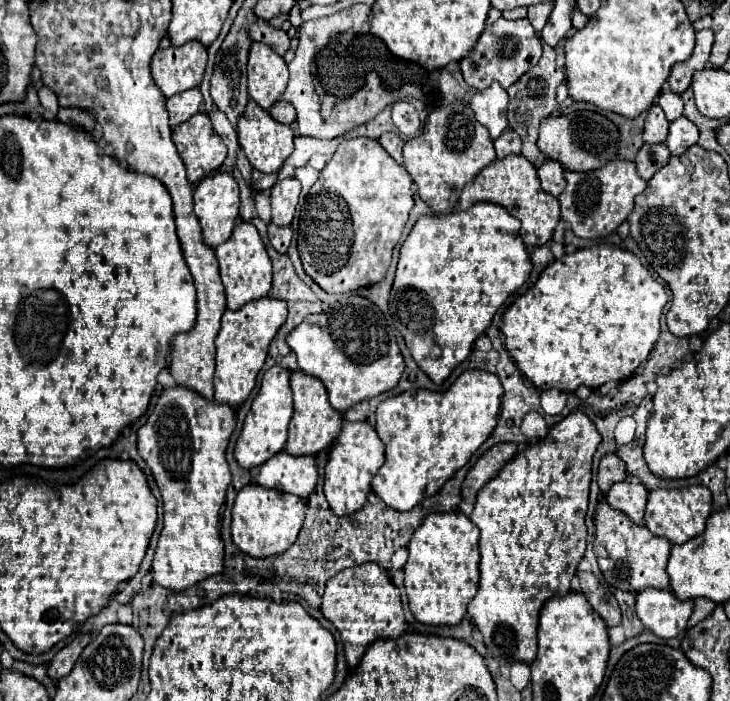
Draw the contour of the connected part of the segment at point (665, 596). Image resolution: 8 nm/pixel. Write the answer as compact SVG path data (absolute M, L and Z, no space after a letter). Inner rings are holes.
M643 590L637 594L637 616L659 638L673 638L687 630L693 600L679 600L671 590Z

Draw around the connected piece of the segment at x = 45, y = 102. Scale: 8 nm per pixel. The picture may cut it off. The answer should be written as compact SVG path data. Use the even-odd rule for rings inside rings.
M46 86L38 90L40 104L51 114L56 115L60 109L56 94Z

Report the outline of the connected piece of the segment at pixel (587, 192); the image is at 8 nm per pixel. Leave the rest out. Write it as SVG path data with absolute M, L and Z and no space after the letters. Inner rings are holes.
M611 160L605 168L593 172L565 172L567 188L559 196L561 218L571 226L571 230L581 238L599 238L617 230L621 222L633 210L633 200L647 186L635 172L635 164L629 160Z

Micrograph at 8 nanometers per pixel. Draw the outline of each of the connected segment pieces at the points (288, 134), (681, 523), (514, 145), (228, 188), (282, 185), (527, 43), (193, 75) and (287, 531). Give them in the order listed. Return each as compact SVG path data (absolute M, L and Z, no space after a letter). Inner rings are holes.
M249 100L245 112L239 116L237 134L239 134L239 144L241 144L247 160L251 162L251 166L261 172L267 172L267 174L279 172L285 158L293 152L293 130L285 124L275 122L271 118L271 114L267 110L263 110L255 100Z
M689 486L689 488L659 488L651 490L647 498L645 510L645 526L657 534L667 538L671 544L683 544L693 536L705 530L705 522L711 516L711 492L705 486Z
M507 128L497 140L495 140L495 150L497 158L505 158L509 154L519 154L521 152L521 138L517 132Z
M213 172L205 176L193 192L193 202L195 202L195 214L203 228L205 244L209 244L211 248L217 248L225 240L229 240L239 214L239 186L235 178L229 172Z
M297 178L279 180L271 188L271 222L277 226L287 226L293 220L295 206L299 202L301 184Z
M499 18L495 24L483 30L473 52L469 52L459 64L461 64L461 74L465 82L475 90L485 90L489 88L491 82L499 82L503 88L509 88L525 72L529 72L539 58L541 58L541 40L533 30L531 22L527 18L515 20L515 22Z
M193 40L183 46L157 50L151 62L151 76L169 98L177 92L199 86L207 66L207 48Z
M247 484L239 490L231 510L231 538L249 556L269 558L285 552L297 538L305 518L305 502L293 494Z

